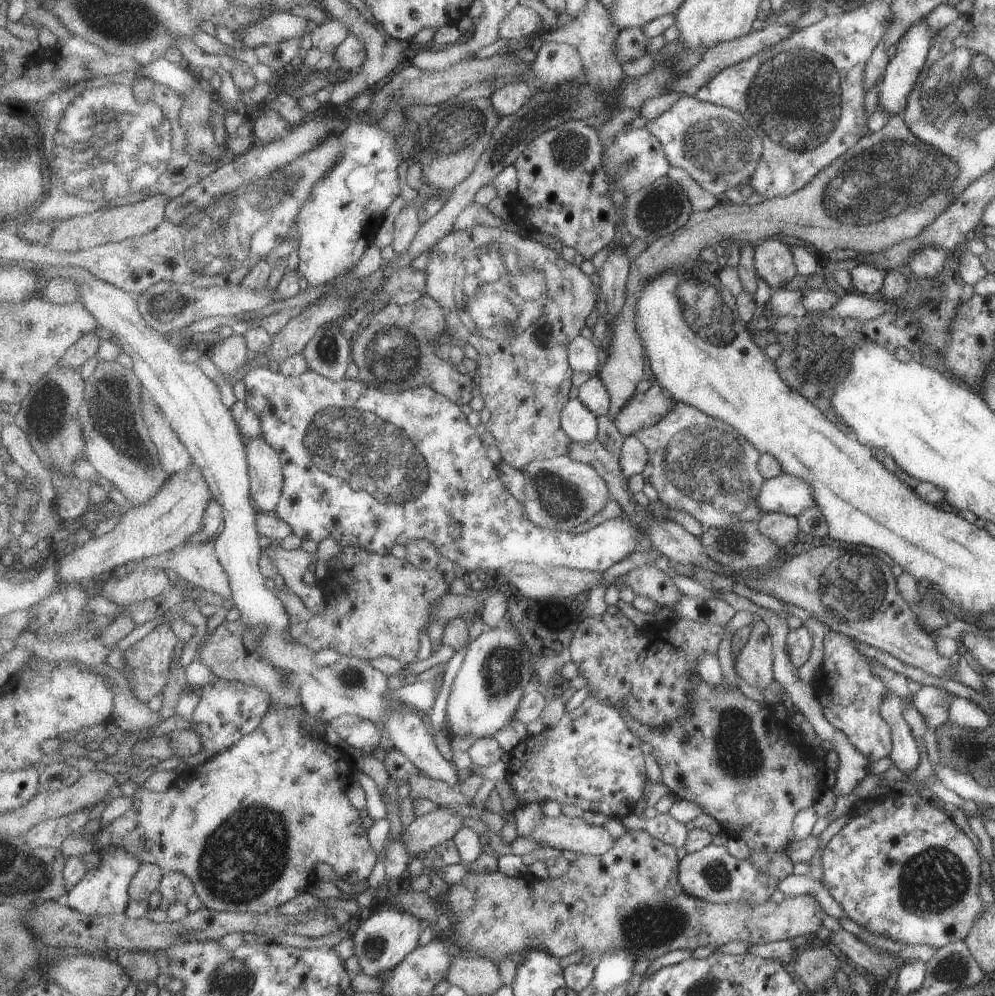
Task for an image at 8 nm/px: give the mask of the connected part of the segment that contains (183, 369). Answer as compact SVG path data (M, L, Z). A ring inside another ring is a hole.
M38 264L36 272L40 272L45 281L64 277L79 284L80 302L96 315L100 326L113 332L113 340L133 358L134 370L143 380L146 390L158 401L161 410L193 454L195 462L205 470L213 496L223 508L225 529L214 541L220 560L231 576L234 602L246 625L267 627L261 641L258 640L257 649L275 669L285 675L286 688L298 689L307 712L325 723L330 724L342 715L358 715L374 721L383 734L388 733L396 747L404 751L428 776L449 782L452 787L463 784L456 764L436 747L436 740L426 721L410 706L400 701L390 702L386 698L390 678L376 668L372 661L343 655L332 666L321 667L316 664L315 650L289 637L291 614L278 594L266 586L267 576L261 567L263 546L260 540L264 535L259 527L260 510L251 491L249 448L234 411L222 402L222 392L216 382L196 363L188 364L184 360L184 347L172 346L167 336L146 320L140 300L134 293L126 292L96 276L90 269L76 265Z

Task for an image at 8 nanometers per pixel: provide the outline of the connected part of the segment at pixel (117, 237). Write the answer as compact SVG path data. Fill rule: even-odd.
M160 193L133 205L103 208L97 211L96 214L70 218L70 220L58 224L51 240L48 242L48 246L51 249L60 249L64 252L76 252L90 250L108 243L127 241L134 237L146 236L160 228L160 225L167 219L167 206L170 201L167 196Z

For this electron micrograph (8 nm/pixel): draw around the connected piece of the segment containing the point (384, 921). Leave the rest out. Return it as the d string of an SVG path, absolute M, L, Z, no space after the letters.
M384 905L380 906L377 912L367 913L363 919L363 923L352 938L355 943L354 954L356 954L362 966L362 971L367 975L378 977L379 974L396 968L409 954L412 954L412 952L421 946L420 938L422 938L422 932L424 932L425 927L422 925L421 918L395 906Z

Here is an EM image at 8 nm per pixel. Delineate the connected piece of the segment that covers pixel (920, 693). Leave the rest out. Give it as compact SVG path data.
M922 685L913 694L911 704L922 714L924 722L930 728L937 728L949 720L951 700L944 688Z

